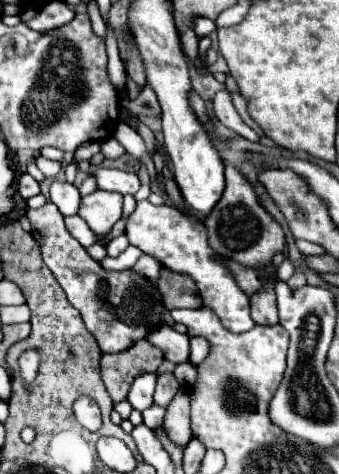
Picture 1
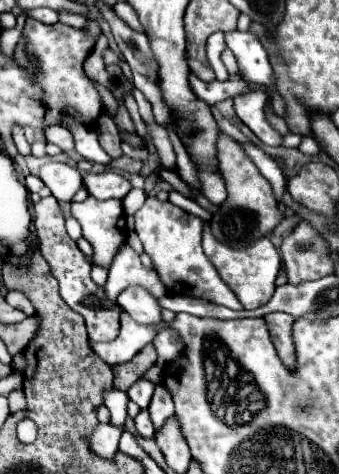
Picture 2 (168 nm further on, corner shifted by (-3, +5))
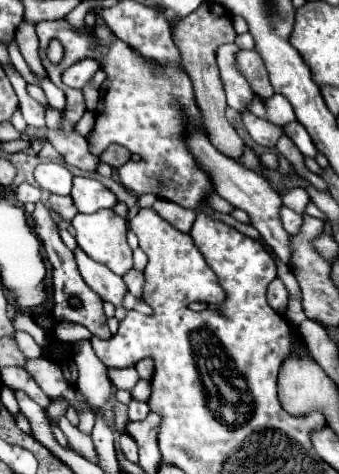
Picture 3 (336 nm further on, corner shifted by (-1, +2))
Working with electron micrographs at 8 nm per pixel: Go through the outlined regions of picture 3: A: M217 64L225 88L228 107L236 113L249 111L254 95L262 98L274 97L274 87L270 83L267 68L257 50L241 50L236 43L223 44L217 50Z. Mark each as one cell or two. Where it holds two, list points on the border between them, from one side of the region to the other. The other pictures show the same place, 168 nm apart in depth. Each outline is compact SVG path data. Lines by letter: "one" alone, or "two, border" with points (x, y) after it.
A: two, border (240, 48), (235, 58), (236, 65), (255, 94)

